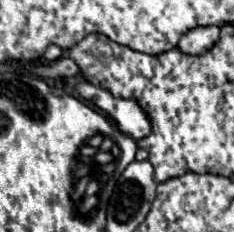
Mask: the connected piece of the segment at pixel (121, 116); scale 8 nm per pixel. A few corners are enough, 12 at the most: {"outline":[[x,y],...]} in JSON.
{"outline":[[90,82],[74,92],[104,110],[134,140],[148,136],[138,102],[112,98]]}

